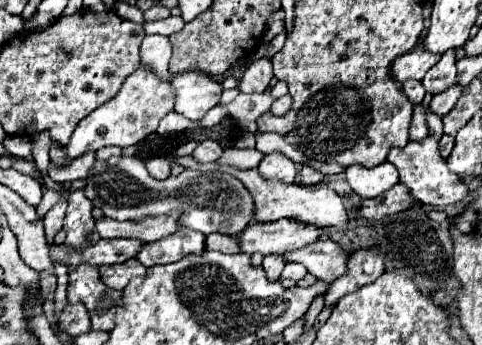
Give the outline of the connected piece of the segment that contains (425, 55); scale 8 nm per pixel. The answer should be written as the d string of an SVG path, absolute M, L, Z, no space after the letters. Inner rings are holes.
M416 45L412 51L400 55L392 63L392 77L398 83L404 83L408 79L424 79L430 67L434 67L440 61L442 55L426 51L422 45Z

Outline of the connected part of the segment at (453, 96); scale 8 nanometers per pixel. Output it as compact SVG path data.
M452 85L448 91L434 95L432 101L430 101L432 113L436 113L436 115L440 115L440 117L446 115L446 113L456 105L460 93L462 93L462 87L460 87L460 85Z

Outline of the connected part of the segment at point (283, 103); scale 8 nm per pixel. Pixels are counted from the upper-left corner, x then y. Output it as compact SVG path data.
M284 95L284 97L280 97L280 99L274 101L272 113L274 113L274 115L284 115L284 113L290 111L290 107L292 107L292 97L290 97L290 95Z

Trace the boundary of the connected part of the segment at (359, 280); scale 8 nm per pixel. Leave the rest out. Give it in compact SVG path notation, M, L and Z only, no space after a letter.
M360 249L360 251L352 253L346 275L342 275L334 283L330 283L328 291L324 293L324 307L336 305L336 301L340 297L360 289L362 285L368 285L368 283L376 281L382 273L384 273L384 257L382 257L382 253L376 253L372 249L370 251Z

